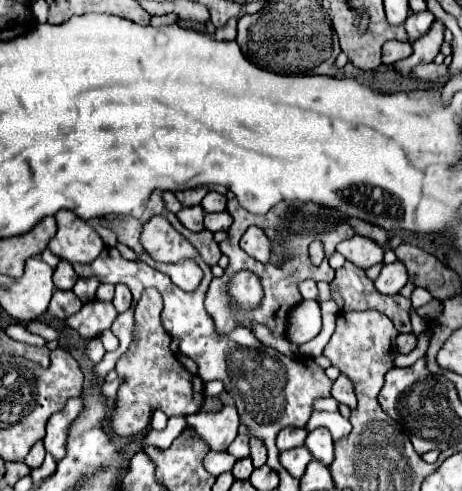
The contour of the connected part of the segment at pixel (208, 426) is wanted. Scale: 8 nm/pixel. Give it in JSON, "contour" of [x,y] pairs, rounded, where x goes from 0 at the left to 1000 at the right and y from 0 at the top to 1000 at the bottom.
{"contour":[[[485,825],[468,841],[429,837],[420,845],[407,845],[403,857],[416,874],[433,882],[433,890],[442,890],[455,914],[468,914],[468,919],[494,914],[494,906],[515,886],[515,866],[519,866],[506,825]]]}

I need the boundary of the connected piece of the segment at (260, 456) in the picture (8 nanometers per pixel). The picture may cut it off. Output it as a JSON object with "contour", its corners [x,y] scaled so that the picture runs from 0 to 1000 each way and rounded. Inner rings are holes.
{"contour":[[[541,890],[541,931],[550,939],[550,951],[567,951],[576,943],[576,914],[571,902],[554,890]]]}

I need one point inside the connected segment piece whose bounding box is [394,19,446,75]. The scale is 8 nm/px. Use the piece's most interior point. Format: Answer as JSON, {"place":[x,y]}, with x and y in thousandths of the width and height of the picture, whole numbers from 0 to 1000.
{"place":[920,102]}

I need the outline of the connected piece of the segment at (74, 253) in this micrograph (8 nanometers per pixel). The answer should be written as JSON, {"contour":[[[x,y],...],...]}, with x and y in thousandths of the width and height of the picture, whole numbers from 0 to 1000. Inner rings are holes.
{"contour":[[[126,430],[126,475],[104,495],[104,507],[152,536],[199,536],[225,507],[212,475],[156,430]]]}

